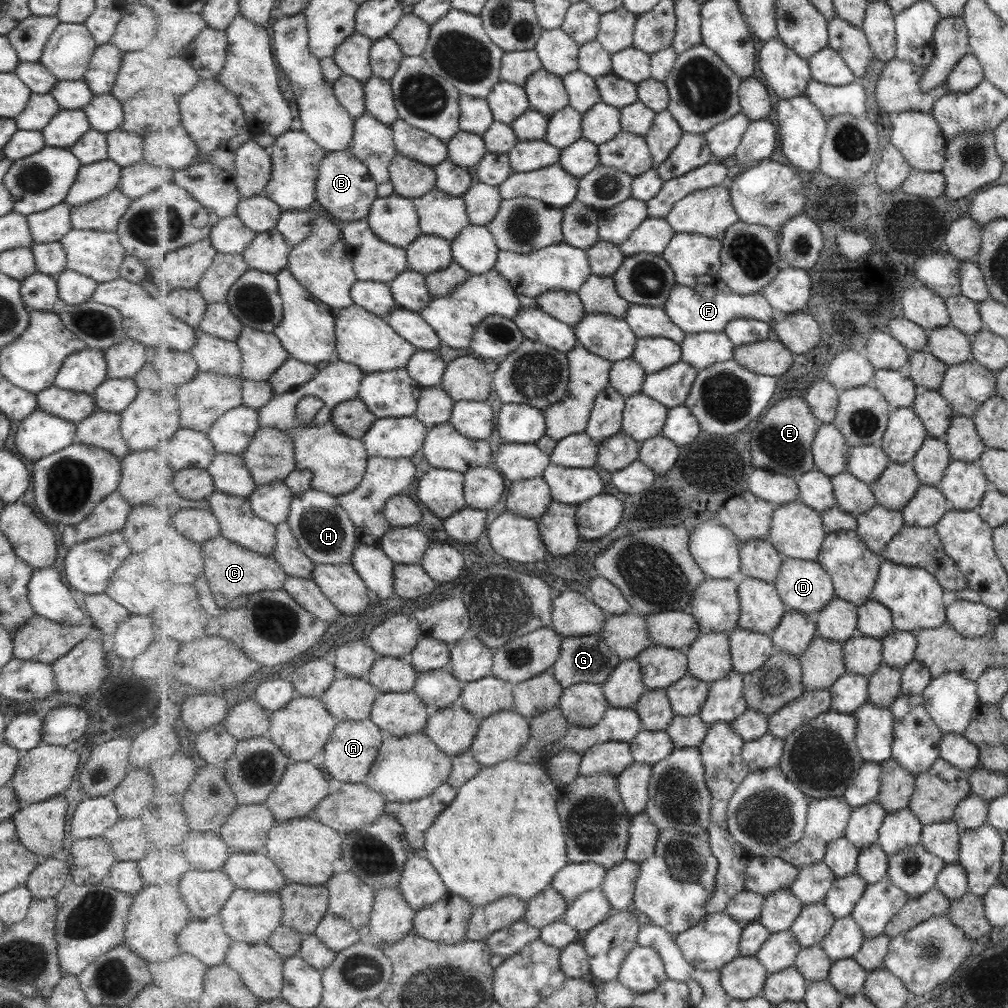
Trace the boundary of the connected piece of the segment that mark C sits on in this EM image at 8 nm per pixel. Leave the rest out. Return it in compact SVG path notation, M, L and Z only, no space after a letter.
M219 536L202 543L204 574L210 582L217 604L228 608L238 596L250 596L265 590L283 590L289 574L273 556L253 552L243 545Z

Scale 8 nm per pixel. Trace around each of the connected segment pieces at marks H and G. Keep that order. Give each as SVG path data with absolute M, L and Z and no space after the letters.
M317 489L306 490L294 496L292 500L292 508L288 518L289 526L292 528L293 534L300 541L301 548L305 554L314 560L315 563L323 564L347 564L352 562L353 553L360 544L358 538L358 529L344 509L340 508L340 500L337 496L333 496L328 492L321 492Z
M599 633L569 636L563 640L560 658L551 673L564 689L581 682L603 685L622 660Z

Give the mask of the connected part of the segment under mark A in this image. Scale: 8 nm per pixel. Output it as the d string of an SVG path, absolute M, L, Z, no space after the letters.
M371 720L345 721L336 724L336 731L324 750L324 763L330 777L343 783L365 783L371 764L384 744L385 733Z

